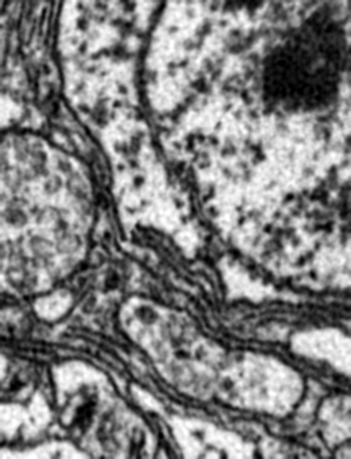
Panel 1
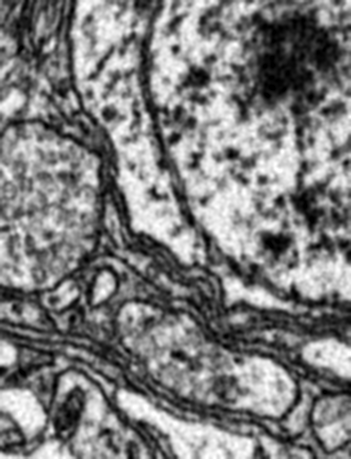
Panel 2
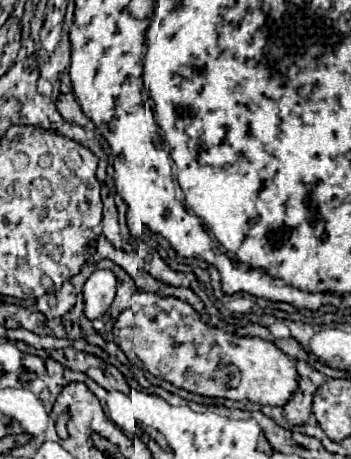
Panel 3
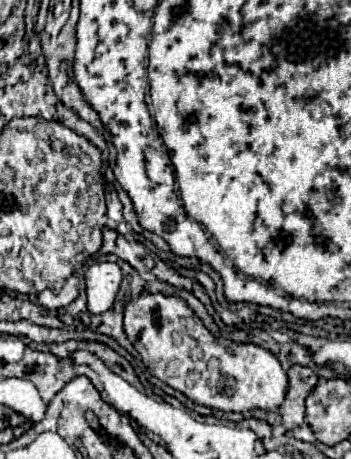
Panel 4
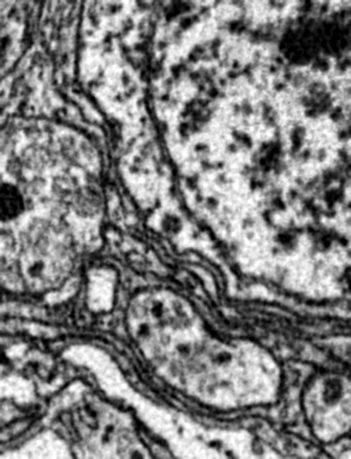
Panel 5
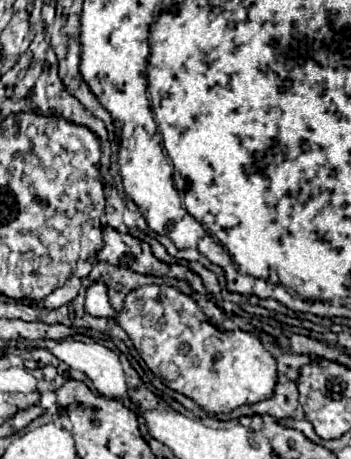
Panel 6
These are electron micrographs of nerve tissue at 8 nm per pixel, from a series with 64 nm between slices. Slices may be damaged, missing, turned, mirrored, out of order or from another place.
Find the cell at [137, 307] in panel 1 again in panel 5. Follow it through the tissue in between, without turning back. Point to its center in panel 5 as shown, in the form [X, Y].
[227, 374]

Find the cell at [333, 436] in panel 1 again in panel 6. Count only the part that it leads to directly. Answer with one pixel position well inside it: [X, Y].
[332, 396]

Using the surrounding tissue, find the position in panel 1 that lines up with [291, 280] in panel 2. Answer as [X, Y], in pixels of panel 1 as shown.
[295, 269]

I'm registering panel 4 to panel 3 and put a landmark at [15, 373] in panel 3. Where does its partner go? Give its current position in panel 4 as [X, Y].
[14, 367]

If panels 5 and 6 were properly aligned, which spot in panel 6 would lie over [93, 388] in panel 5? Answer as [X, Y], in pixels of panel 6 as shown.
[93, 389]

